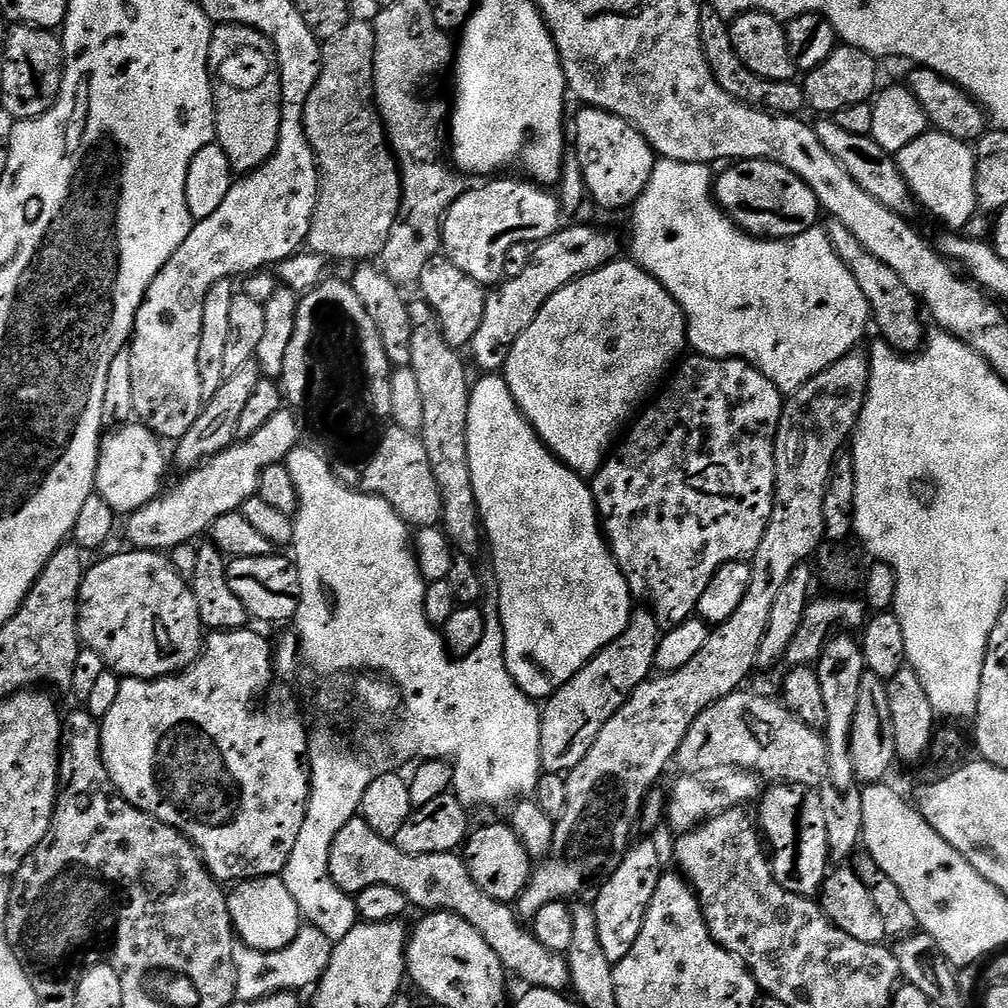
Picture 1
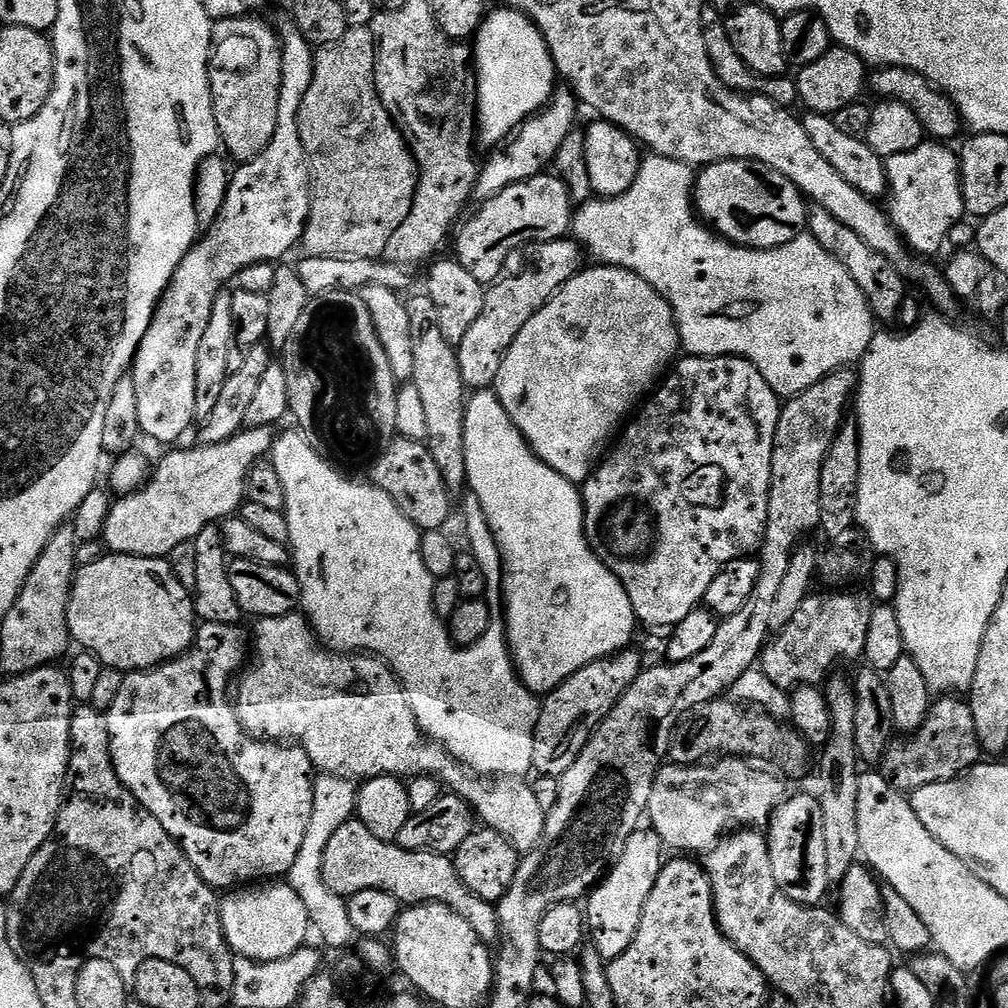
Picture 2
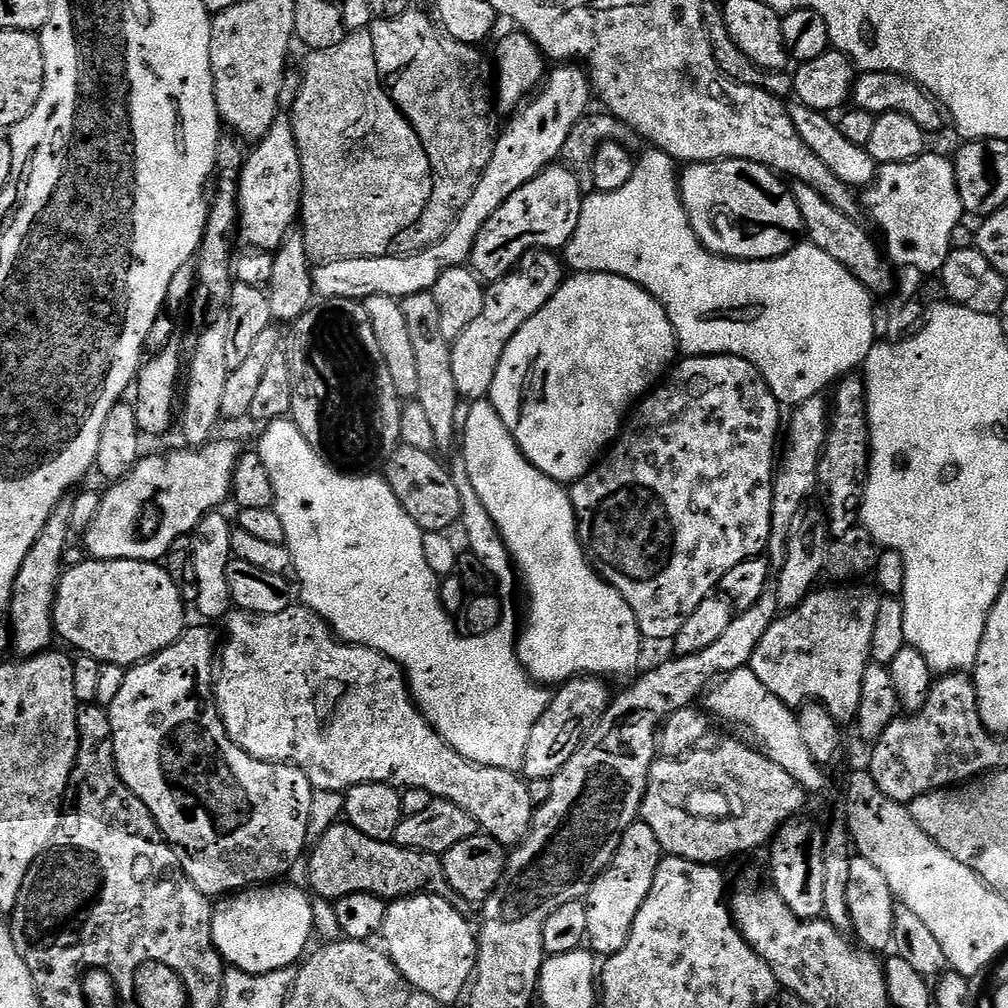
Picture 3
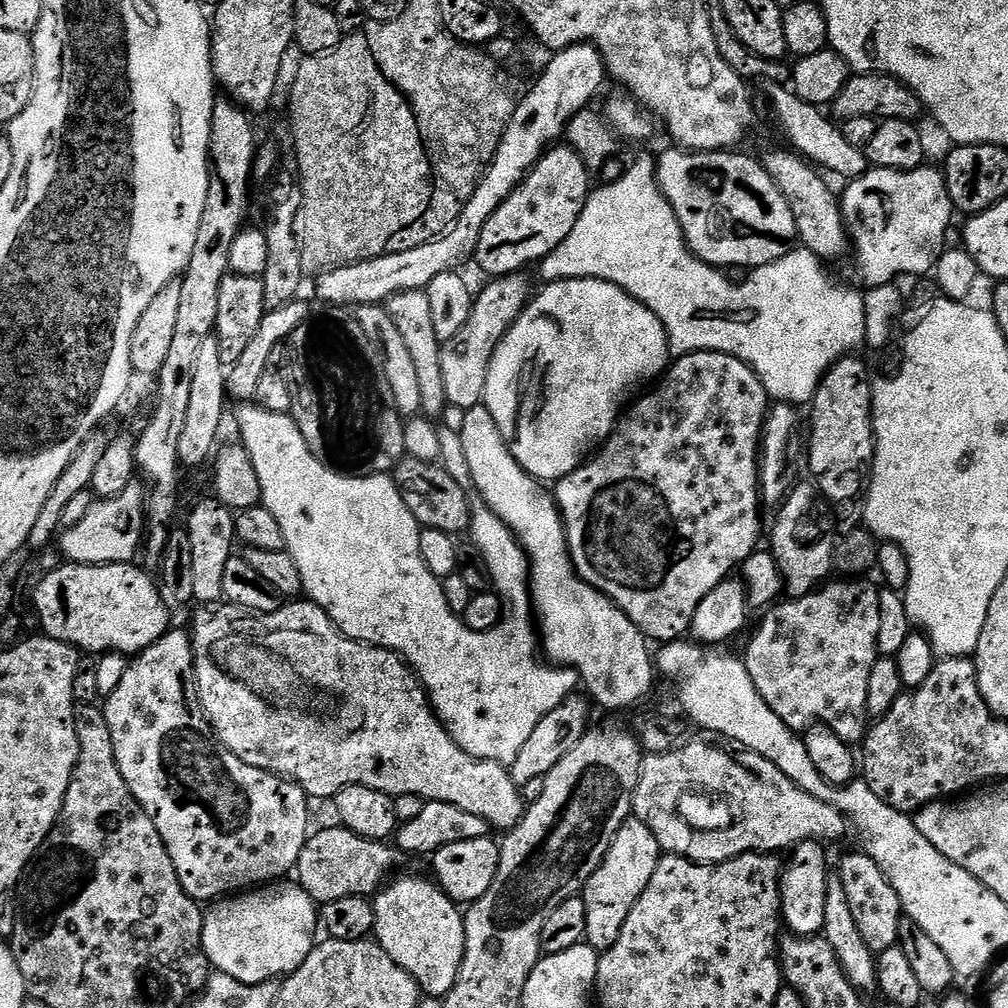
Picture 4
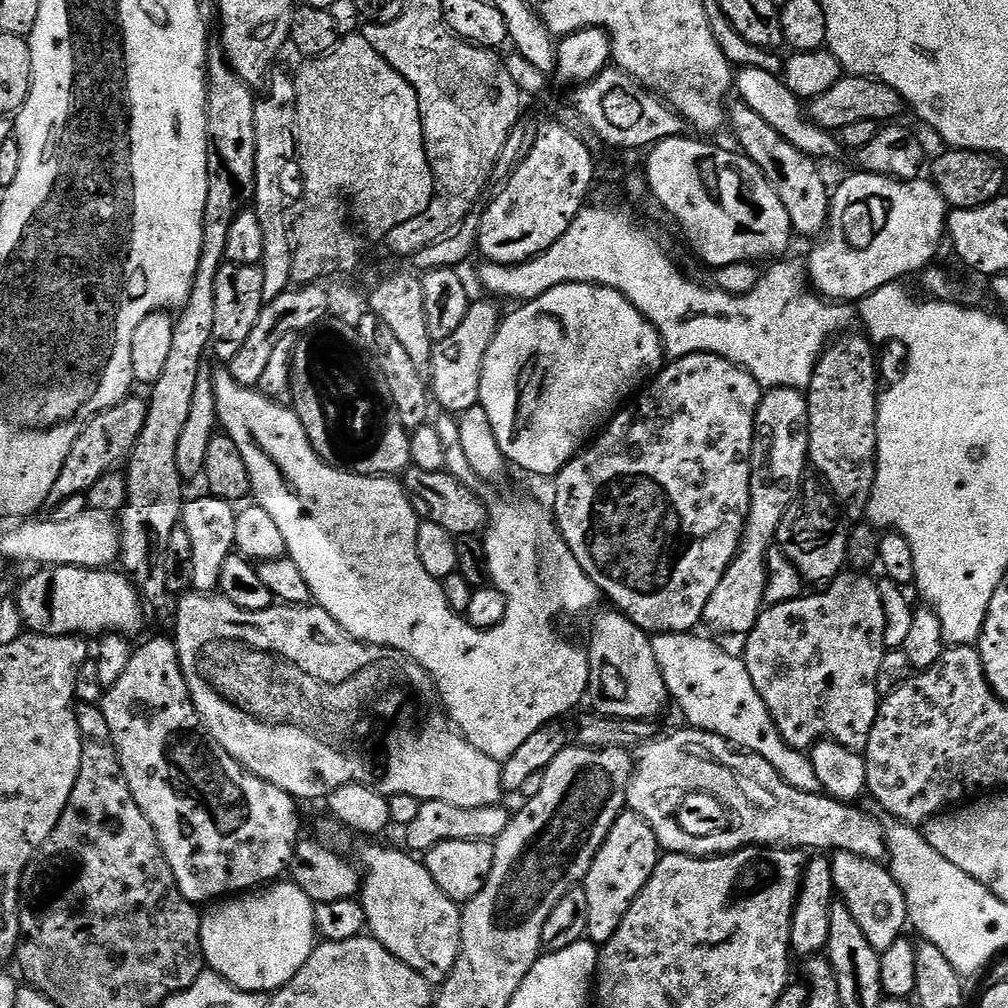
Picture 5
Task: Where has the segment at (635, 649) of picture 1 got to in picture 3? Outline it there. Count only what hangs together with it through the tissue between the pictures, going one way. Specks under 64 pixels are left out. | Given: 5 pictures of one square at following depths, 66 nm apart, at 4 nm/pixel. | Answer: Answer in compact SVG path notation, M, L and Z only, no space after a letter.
M576 676L573 680L564 681L551 693L542 718L538 718L538 722L534 722L534 730L530 730L530 742L526 746L526 758L522 769L525 780L551 780L558 774L558 770L562 770L562 766L566 766L566 762L570 762L570 758L574 758L574 754L582 746L582 742L598 726L598 722L606 714L608 705L614 699L613 693L608 693L608 688L604 684L607 683L598 676Z

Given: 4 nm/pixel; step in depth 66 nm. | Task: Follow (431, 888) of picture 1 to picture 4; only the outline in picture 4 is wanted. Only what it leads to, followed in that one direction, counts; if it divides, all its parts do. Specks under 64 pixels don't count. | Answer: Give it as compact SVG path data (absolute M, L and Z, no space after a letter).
M335 827L324 828L321 832L313 831L309 835L302 846L302 854L298 854L295 879L317 905L338 902L338 898L351 896L375 897L385 887L388 872L399 866L402 859L400 849L382 840L362 838L346 827Z

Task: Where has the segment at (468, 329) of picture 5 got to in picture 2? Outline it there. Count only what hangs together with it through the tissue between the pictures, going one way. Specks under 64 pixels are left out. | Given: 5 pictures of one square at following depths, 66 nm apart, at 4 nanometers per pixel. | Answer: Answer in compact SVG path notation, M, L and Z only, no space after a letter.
M572 238L545 240L537 243L531 252L528 268L522 269L517 276L505 275L485 291L482 314L478 314L474 326L470 326L470 334L466 334L456 348L465 389L488 390L495 385L498 370L502 370L502 362L506 362L514 338L522 334L522 326L526 326L526 322L530 322L530 318L534 318L534 314L538 314L538 310L542 310L572 276L582 271L583 260L586 260L579 243Z

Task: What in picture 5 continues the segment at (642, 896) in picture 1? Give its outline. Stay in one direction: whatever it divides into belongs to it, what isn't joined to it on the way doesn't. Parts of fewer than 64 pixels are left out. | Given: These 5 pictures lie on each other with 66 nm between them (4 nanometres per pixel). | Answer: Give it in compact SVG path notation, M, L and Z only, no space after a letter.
M634 811L621 812L610 834L606 834L606 842L602 842L582 885L590 906L586 917L587 939L593 944L603 946L614 938L618 926L622 926L622 918L626 918L626 910L630 910L646 882L650 882L650 874L654 874L661 855L658 838L648 823Z

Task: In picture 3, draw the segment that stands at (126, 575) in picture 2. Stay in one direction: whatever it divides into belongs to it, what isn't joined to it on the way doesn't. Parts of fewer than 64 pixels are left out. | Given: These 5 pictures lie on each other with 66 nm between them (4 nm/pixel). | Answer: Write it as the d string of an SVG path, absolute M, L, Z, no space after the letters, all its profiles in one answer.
M84 558L81 564L63 569L56 591L52 621L56 627L56 636L64 639L69 644L69 649L77 648L77 653L93 656L101 664L117 664L119 668L127 670L134 664L158 655L166 650L166 646L180 638L186 631L184 611L184 599L180 597L178 586L174 586L174 578L170 578L163 563L150 560Z

